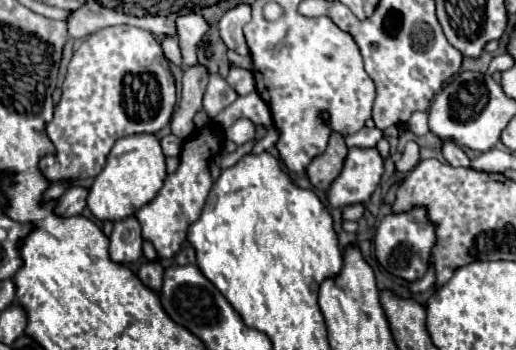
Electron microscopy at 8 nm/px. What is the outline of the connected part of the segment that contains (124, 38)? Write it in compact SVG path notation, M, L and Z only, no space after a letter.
M111 26L91 34L73 54L67 76L63 82L63 96L55 108L53 120L47 124L47 136L57 148L55 156L41 158L41 172L47 180L67 178L93 178L105 168L105 158L119 138L133 134L155 134L165 128L175 108L175 78L169 70L169 62L153 34L135 26Z

